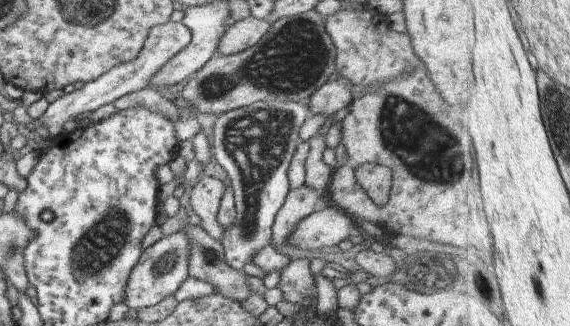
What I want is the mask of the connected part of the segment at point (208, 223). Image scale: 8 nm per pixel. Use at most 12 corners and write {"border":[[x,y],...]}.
{"border":[[207,170],[194,183],[189,207],[215,241],[223,231],[215,220],[225,187]]}

